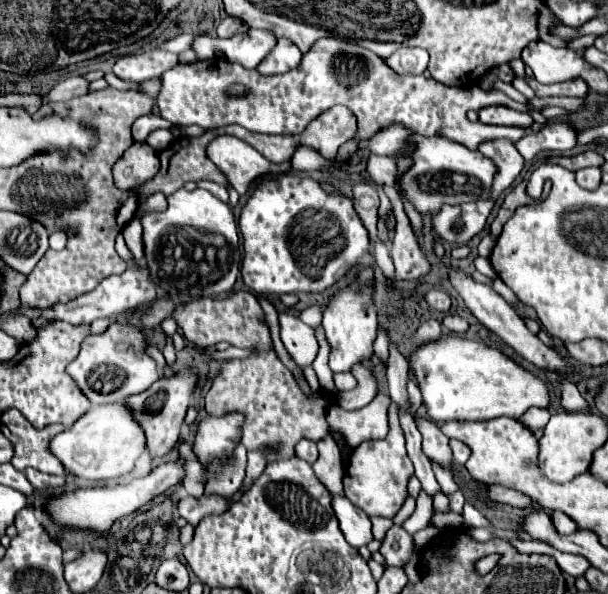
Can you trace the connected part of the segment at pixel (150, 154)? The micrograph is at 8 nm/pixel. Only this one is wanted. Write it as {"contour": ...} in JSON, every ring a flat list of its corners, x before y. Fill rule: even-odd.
{"contour":[[135,142,113,166,115,186,129,192,149,182,159,172,159,156,145,142]]}

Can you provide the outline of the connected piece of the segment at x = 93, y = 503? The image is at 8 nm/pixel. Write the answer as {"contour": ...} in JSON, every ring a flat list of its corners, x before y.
{"contour":[[167,462,161,464,157,468,153,468,145,478,133,480,131,484,125,486,117,486,117,488,103,488,103,486,89,486,77,492,69,492,69,494,61,494,57,498,51,498,45,502,45,508,49,510,51,518,67,528,87,528,87,530,97,530,97,532,107,532,111,528,111,524,117,518,123,518,135,510,139,510,145,502,149,502,151,498,155,498,157,494,167,492,171,486,175,486,177,482,181,482,185,478,185,470,183,470,183,462]]}

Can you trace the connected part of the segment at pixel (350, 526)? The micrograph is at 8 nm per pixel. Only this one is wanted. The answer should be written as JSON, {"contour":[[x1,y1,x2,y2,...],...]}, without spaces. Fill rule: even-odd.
{"contour":[[331,494,331,506,339,520,339,528,351,546,361,548,373,540,371,520,363,510,359,510,359,506,351,504,345,496,337,494]]}

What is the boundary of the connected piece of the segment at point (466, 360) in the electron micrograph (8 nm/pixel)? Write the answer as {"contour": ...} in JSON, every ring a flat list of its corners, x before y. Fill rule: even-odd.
{"contour":[[447,334,411,352,409,366,417,378,427,416,437,424,449,420,491,420,499,416,521,418,533,406,549,406,547,386,537,376,483,342]]}

